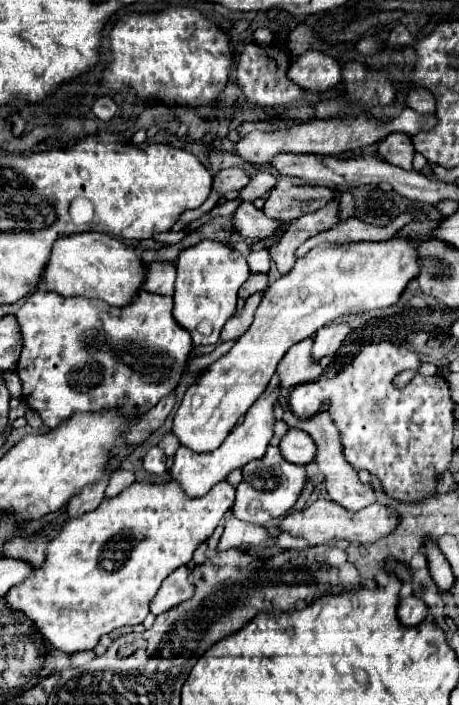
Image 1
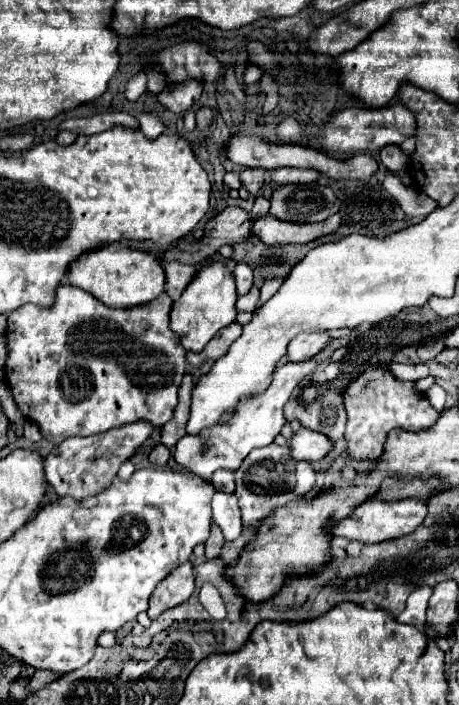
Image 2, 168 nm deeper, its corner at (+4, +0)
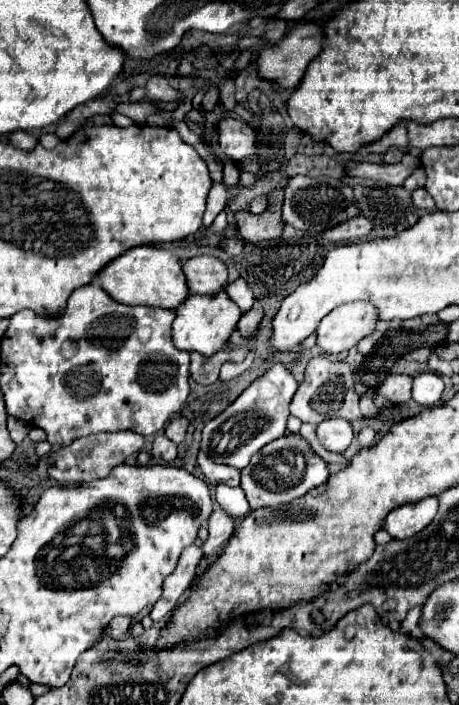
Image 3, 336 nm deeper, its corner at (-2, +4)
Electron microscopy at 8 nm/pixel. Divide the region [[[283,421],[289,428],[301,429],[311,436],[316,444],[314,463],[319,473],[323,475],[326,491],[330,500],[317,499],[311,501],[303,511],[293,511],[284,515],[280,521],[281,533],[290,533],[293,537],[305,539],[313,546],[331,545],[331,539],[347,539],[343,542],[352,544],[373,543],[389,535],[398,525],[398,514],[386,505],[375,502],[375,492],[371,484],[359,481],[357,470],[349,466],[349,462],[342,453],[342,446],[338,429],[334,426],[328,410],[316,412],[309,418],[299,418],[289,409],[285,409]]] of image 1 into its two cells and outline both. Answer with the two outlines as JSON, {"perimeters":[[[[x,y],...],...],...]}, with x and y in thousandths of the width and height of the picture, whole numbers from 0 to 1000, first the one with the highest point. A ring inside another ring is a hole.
{"perimeters":[[[[632,579],[621,580],[619,584],[617,597],[630,607],[647,607],[664,611],[667,616],[678,618],[682,627],[686,627],[688,645],[684,657],[688,657],[695,671],[706,677],[710,696],[717,701],[719,709],[725,709],[728,713],[743,716],[743,719],[760,725],[782,725],[810,713],[819,713],[819,702],[808,687],[797,688],[786,685],[778,667],[760,661],[760,655],[752,651],[745,643],[736,609],[728,604],[712,580],[702,582],[702,584],[688,584],[686,589],[673,593],[651,593],[649,589],[632,583]]],[[[691,708],[678,711],[660,725],[638,725],[619,730],[610,739],[612,756],[632,756],[638,762],[664,765],[682,774],[721,773],[721,765],[756,765],[747,769],[767,772],[813,770],[847,759],[867,745],[867,729],[841,716],[810,713],[782,725],[760,725],[725,709]]]]}

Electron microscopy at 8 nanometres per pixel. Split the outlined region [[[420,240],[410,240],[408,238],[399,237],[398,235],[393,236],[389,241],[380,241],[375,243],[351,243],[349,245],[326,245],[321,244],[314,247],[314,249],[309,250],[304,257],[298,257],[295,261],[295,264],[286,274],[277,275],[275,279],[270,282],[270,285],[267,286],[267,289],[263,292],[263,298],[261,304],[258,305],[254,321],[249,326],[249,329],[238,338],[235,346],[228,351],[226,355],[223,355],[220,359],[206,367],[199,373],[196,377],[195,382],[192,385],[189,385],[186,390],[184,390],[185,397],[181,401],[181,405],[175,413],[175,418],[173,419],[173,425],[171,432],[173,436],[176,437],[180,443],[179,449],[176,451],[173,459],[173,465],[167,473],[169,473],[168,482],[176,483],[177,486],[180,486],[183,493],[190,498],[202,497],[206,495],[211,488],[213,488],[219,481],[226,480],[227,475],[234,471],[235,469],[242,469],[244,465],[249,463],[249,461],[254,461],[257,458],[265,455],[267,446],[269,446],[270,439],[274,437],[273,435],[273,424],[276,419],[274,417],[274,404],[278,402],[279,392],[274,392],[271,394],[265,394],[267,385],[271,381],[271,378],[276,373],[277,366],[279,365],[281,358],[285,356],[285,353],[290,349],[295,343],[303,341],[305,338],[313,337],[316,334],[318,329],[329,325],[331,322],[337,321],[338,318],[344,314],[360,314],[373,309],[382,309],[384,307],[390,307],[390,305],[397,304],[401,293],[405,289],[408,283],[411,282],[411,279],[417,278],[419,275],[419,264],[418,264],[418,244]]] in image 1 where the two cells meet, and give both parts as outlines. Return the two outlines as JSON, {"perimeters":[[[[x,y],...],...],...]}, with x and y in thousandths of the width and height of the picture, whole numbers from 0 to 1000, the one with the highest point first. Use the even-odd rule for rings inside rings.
{"perimeters":[[[[863,333],[856,335],[854,339],[847,339],[847,342],[828,342],[817,345],[765,345],[760,348],[699,346],[684,350],[684,353],[673,355],[662,365],[649,365],[632,384],[627,384],[623,389],[603,390],[601,394],[608,396],[603,396],[603,399],[595,396],[588,400],[588,404],[582,406],[582,410],[573,414],[569,431],[562,433],[556,441],[551,458],[547,458],[542,467],[538,467],[538,470],[534,470],[534,472],[519,479],[512,491],[508,491],[508,494],[503,494],[492,504],[486,504],[486,506],[479,509],[471,509],[471,512],[458,518],[458,521],[449,521],[449,523],[440,525],[431,535],[427,535],[425,542],[401,553],[399,557],[403,559],[403,563],[399,563],[399,569],[394,569],[394,574],[390,574],[390,579],[381,586],[381,593],[377,594],[373,609],[377,618],[383,620],[392,628],[392,633],[414,637],[423,643],[455,643],[458,640],[468,640],[473,634],[481,633],[481,628],[486,628],[486,624],[490,624],[492,618],[499,617],[499,613],[519,603],[523,596],[527,596],[527,591],[532,591],[538,582],[547,579],[547,574],[560,570],[560,566],[575,559],[582,546],[586,546],[590,536],[601,529],[601,523],[612,512],[612,508],[621,505],[621,501],[625,501],[636,489],[660,484],[664,479],[682,478],[693,467],[717,461],[721,457],[734,455],[736,451],[749,445],[784,445],[804,440],[832,438],[837,435],[850,435],[850,433],[865,431],[869,421],[876,418],[874,416],[887,403],[895,400],[895,396],[908,394],[913,390],[913,345],[915,340],[893,340],[889,338],[869,336]]],[[[606,555],[590,559],[571,559],[468,640],[423,643],[414,637],[392,633],[379,645],[377,660],[364,668],[368,671],[366,684],[383,685],[386,689],[392,689],[407,705],[440,705],[440,702],[449,702],[460,692],[473,688],[477,682],[492,681],[495,674],[503,668],[527,665],[542,654],[553,654],[577,645],[588,623],[597,620],[595,601],[601,594],[595,580],[597,573],[606,570],[608,559]]]]}

